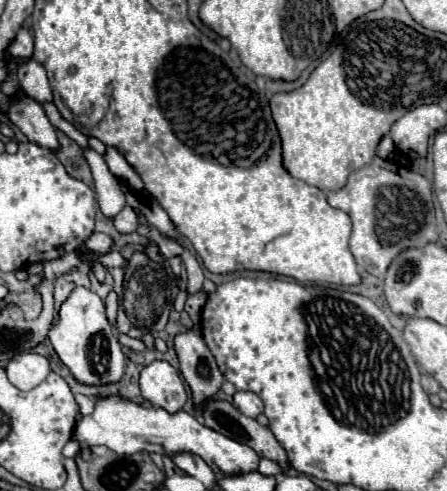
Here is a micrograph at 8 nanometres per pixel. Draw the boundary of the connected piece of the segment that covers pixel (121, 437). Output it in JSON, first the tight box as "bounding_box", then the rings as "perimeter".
{"bounding_box":[73,396,259,474],"perimeter":[[[119,396],[97,400],[93,414],[83,416],[75,424],[73,438],[79,444],[87,444],[87,446],[103,444],[117,454],[191,452],[191,454],[199,454],[213,470],[227,470],[221,474],[245,474],[245,472],[257,470],[257,466],[259,466],[259,456],[257,456],[257,452],[253,452],[253,448],[239,444],[227,436],[221,436],[219,432],[215,432],[211,428],[205,428],[195,416],[187,414],[185,410],[171,414],[163,408],[143,408],[135,402],[123,400]]]}

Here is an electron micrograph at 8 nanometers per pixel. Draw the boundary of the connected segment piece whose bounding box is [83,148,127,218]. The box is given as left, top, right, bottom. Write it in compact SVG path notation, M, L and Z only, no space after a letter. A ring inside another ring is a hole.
M87 148L87 150L83 150L83 156L85 156L85 160L91 168L93 180L95 180L95 192L97 192L99 208L103 208L103 214L107 218L117 216L117 212L127 206L127 200L125 200L125 194L119 186L119 180L109 172L101 154Z

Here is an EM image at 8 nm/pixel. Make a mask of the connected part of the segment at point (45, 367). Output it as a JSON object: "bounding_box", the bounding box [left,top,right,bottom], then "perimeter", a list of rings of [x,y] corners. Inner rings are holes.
{"bounding_box":[7,352,51,390],"perimeter":[[[25,352],[21,356],[15,356],[7,368],[7,378],[9,382],[19,388],[19,390],[31,390],[35,388],[39,382],[43,382],[51,368],[49,368],[49,362],[47,358],[35,354],[35,352]]]}

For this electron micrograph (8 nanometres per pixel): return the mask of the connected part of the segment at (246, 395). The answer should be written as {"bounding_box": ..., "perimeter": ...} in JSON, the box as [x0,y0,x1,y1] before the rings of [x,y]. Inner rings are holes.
{"bounding_box":[233,392,263,418],"perimeter":[[[235,392],[233,396],[233,406],[243,412],[249,418],[257,418],[263,412],[263,402],[257,394],[253,392]]]}

